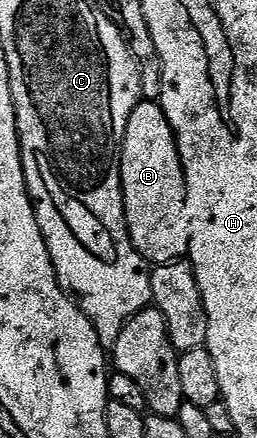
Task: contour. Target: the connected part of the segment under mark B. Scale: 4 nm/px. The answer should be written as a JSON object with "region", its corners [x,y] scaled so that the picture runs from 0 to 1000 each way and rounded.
{"region":[[[549,226],[541,237],[521,242],[506,269],[490,279],[482,317],[467,322],[467,342],[459,349],[467,370],[467,429],[482,436],[482,502],[498,511],[498,532],[514,546],[514,559],[556,580],[564,594],[595,605],[665,603],[677,594],[728,587],[732,582],[732,495],[716,491],[716,384],[700,377],[700,345],[685,338],[685,306],[669,299],[661,279],[646,269],[638,253],[623,249],[619,235],[603,226]]]}

